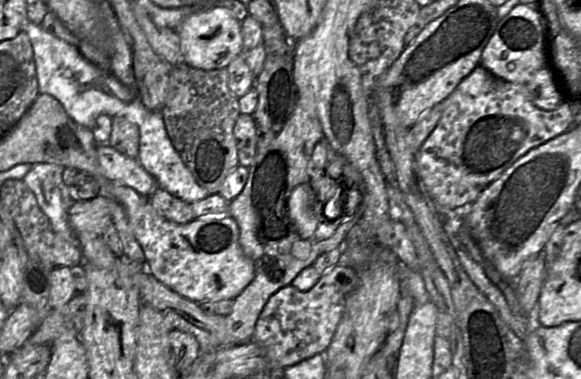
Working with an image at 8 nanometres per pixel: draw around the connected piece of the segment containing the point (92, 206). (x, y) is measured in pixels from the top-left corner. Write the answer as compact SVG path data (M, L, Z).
M98 195L87 201L75 201L68 209L68 220L75 233L88 232L101 237L106 227L113 223L114 207L118 202L107 195Z

